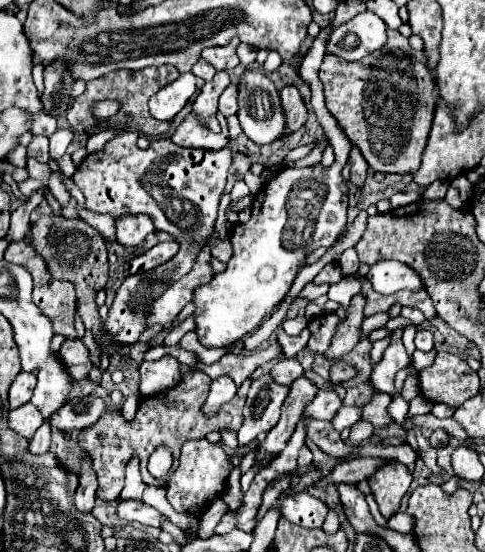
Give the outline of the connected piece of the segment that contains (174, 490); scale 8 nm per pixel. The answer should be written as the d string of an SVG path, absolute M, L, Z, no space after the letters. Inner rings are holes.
M191 440L183 444L179 468L167 482L167 500L177 512L187 512L191 506L211 506L225 490L225 480L229 476L229 460L221 444L209 444L203 440Z

